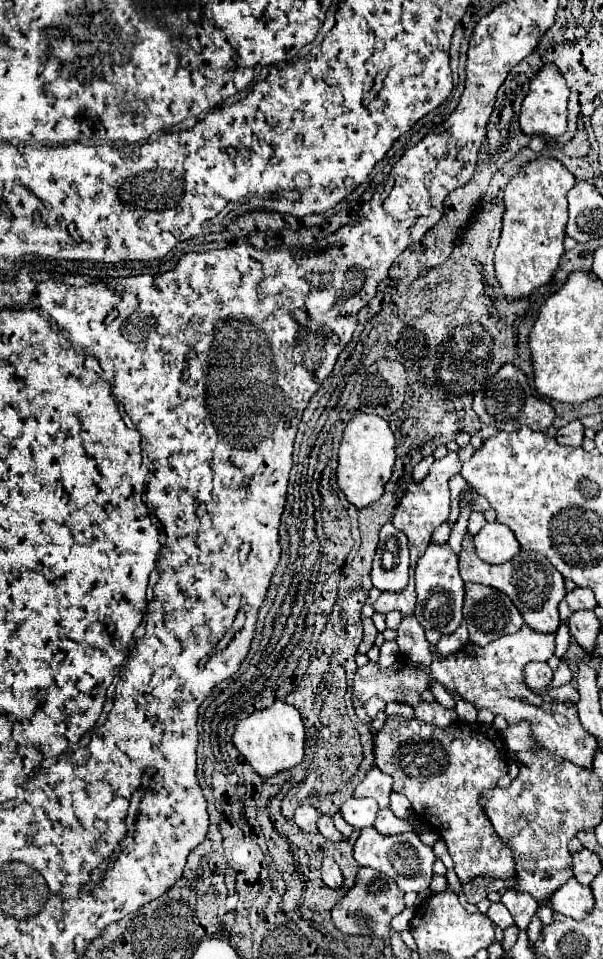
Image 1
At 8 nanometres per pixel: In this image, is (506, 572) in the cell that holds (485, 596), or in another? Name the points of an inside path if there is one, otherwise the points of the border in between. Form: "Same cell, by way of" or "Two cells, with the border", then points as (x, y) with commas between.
Two cells, with the border (466, 584), (478, 583), (488, 585), (508, 595), (513, 600), (515, 607), (521, 612), (524, 624)

